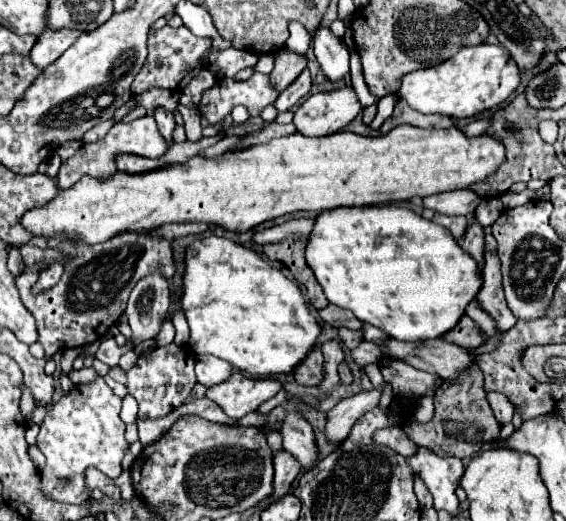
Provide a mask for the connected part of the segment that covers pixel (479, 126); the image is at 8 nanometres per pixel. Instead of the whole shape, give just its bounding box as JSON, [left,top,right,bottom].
[465,118,491,136]

